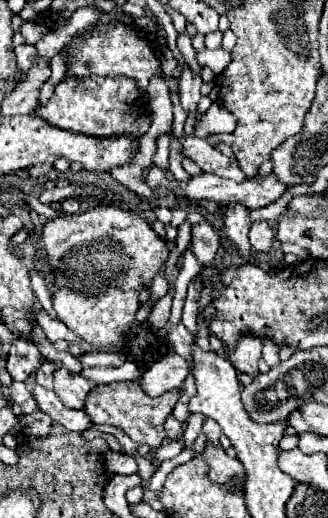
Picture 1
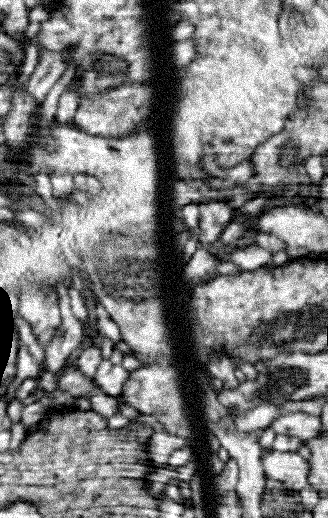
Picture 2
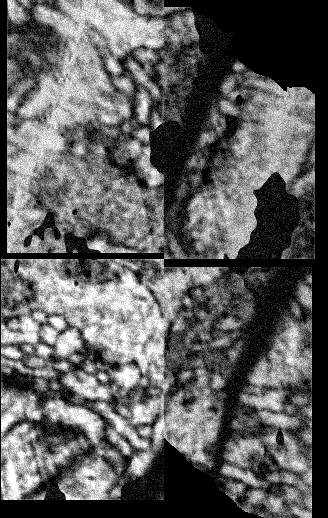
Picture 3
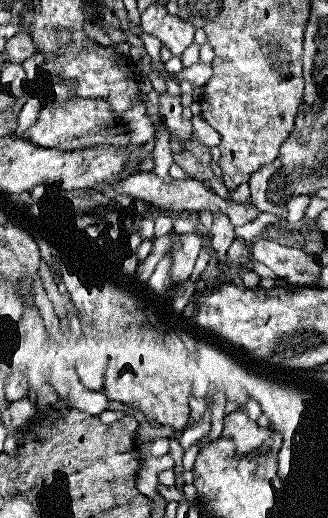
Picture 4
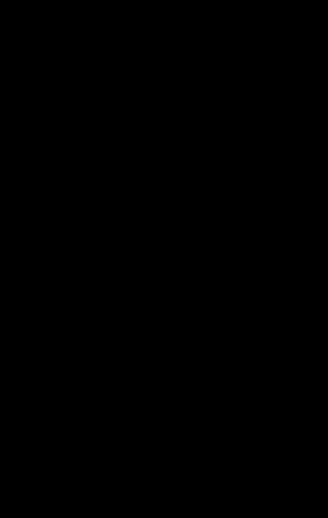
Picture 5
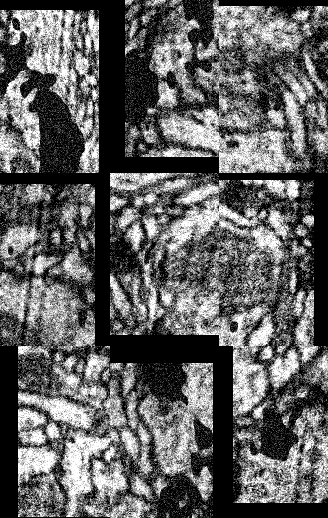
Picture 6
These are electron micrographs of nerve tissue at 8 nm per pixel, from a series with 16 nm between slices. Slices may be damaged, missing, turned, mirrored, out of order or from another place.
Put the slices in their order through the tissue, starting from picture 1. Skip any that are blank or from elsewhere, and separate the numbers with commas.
1, 3, 4, 2, 6

